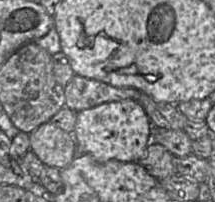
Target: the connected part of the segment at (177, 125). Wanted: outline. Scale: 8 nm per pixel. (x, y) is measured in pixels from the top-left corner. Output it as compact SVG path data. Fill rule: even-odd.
M140 93L138 102L144 108L152 126L183 130L188 118L176 107L177 104L158 102L145 93Z

